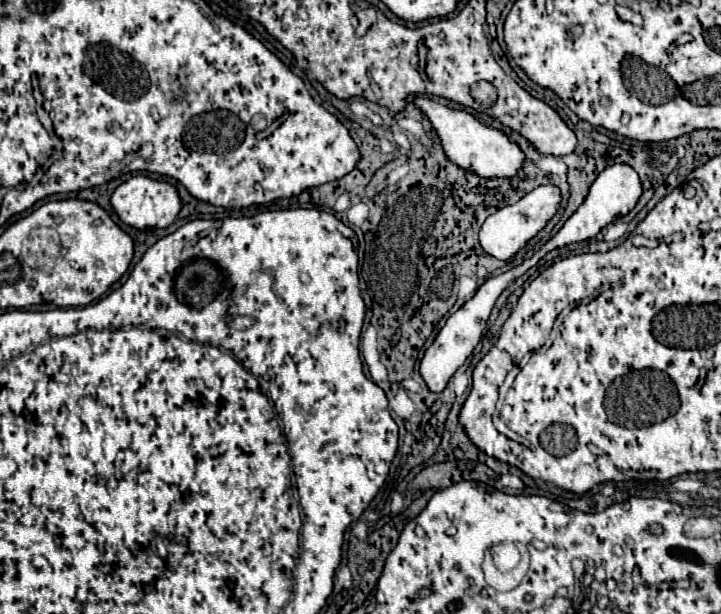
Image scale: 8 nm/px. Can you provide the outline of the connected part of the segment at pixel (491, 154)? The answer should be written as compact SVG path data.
M419 95L413 99L413 103L423 113L423 117L431 123L431 129L437 133L447 159L459 169L475 173L485 179L499 179L499 177L511 179L523 169L527 159L523 149L515 141L511 141L509 135L503 133L501 129L481 123L475 115L471 115L465 109L451 109L429 97Z

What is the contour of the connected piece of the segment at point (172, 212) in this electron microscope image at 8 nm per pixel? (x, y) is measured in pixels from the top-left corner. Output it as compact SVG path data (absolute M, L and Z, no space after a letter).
M135 175L115 189L115 193L111 195L111 205L113 205L115 213L119 215L119 219L131 227L165 229L179 215L181 197L179 197L177 187L167 183L167 181L157 181L157 179L151 179L147 175Z

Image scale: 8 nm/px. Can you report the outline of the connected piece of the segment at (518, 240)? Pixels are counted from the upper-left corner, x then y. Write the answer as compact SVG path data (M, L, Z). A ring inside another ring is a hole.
M547 187L533 189L523 199L519 199L515 205L509 205L509 207L505 207L505 209L501 209L495 215L485 219L485 223L479 231L481 247L489 255L493 255L495 259L509 261L519 249L523 249L527 245L529 239L533 239L553 219L553 215L559 211L559 203L561 203L559 187L555 187L555 189L547 189Z

